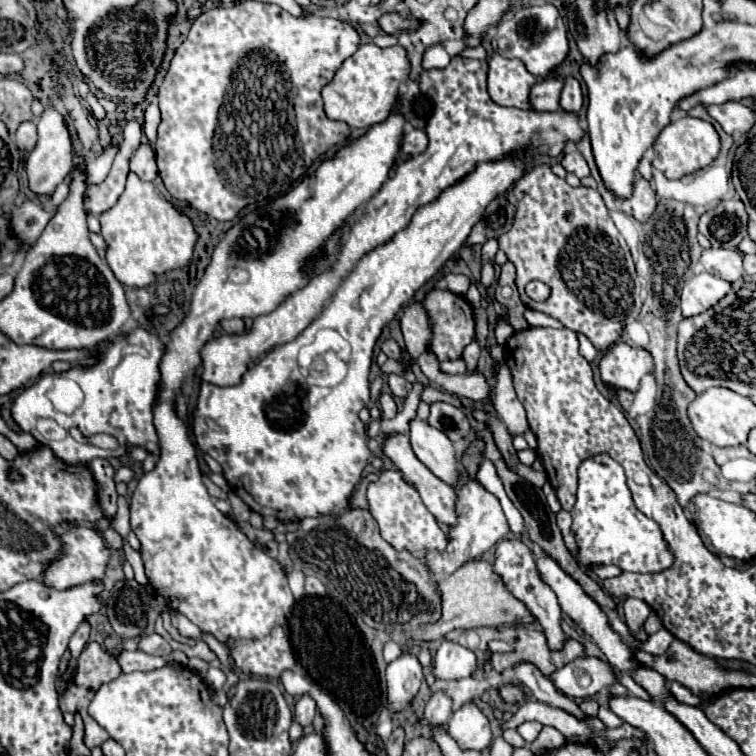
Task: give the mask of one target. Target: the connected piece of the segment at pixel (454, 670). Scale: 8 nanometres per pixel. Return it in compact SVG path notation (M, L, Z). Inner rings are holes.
M442 642L432 660L432 674L436 680L458 680L472 676L478 670L478 658L468 648L454 642Z

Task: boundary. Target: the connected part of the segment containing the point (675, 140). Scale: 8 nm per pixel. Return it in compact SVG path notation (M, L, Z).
M682 116L674 122L670 122L656 138L654 142L654 160L652 166L660 170L666 178L682 178L690 172L696 172L698 168L704 168L710 164L720 152L720 138L710 122L704 122L700 118Z

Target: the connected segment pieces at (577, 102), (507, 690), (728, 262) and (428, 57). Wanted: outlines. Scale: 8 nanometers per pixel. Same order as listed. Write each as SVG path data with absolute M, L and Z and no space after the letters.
M568 76L566 82L564 82L560 106L568 112L578 112L582 108L582 88L580 88L580 82L572 76Z
M506 684L506 686L500 686L498 688L498 694L500 694L500 698L506 702L506 704L520 704L520 702L524 702L524 692L522 692L522 688L520 686L516 686L516 684Z
M708 248L702 252L700 262L704 264L706 272L724 278L728 282L736 282L744 276L742 268L742 254L738 250L724 250L724 248Z
M434 44L434 46L430 46L430 48L424 52L422 66L424 66L426 70L432 70L432 68L444 68L448 62L450 62L450 56L448 56L448 52L444 50L444 46L442 46L442 44Z

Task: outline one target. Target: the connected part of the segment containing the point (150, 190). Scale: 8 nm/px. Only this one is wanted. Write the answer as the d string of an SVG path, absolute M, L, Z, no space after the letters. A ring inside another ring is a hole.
M134 172L128 174L126 190L116 206L100 214L100 224L108 244L108 266L126 286L148 286L160 274L184 268L192 260L194 244L198 240L192 218L172 200L164 198L154 182L144 182Z

